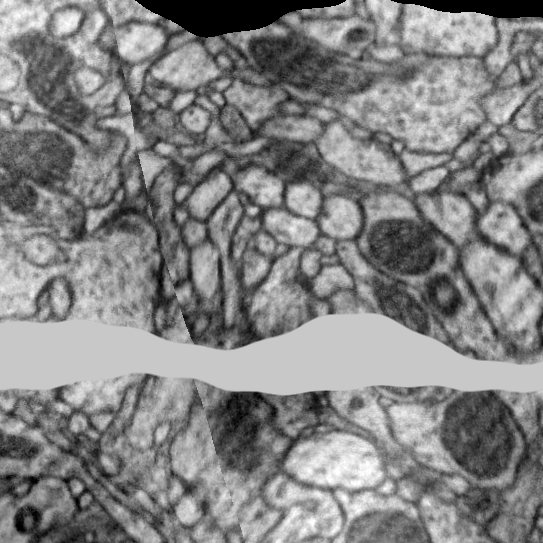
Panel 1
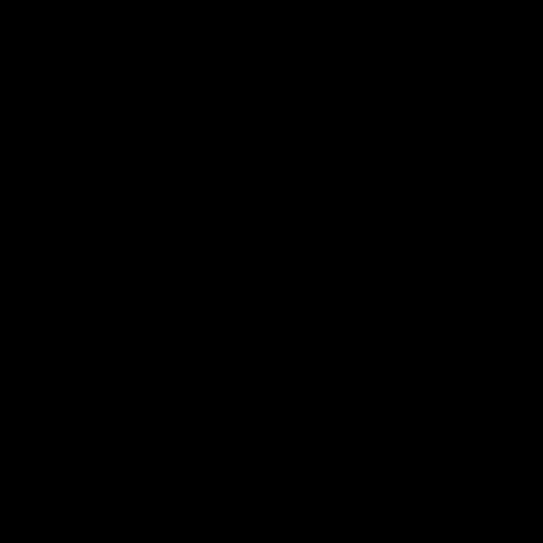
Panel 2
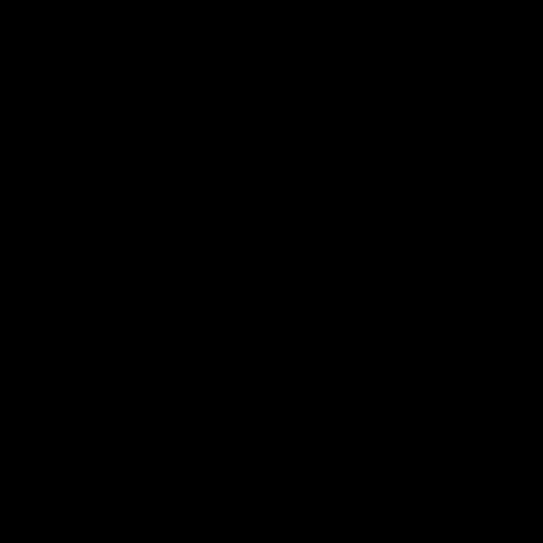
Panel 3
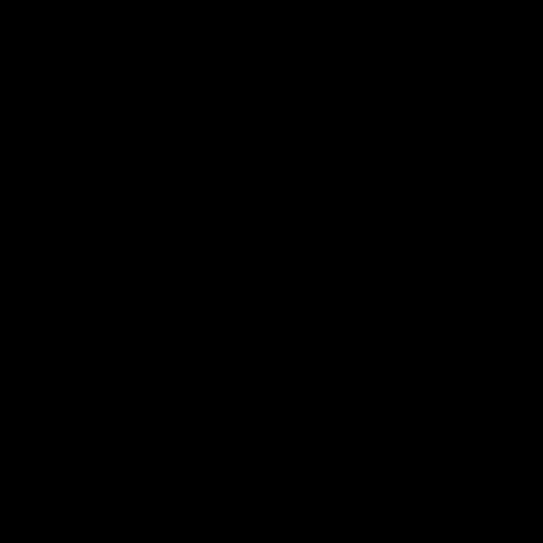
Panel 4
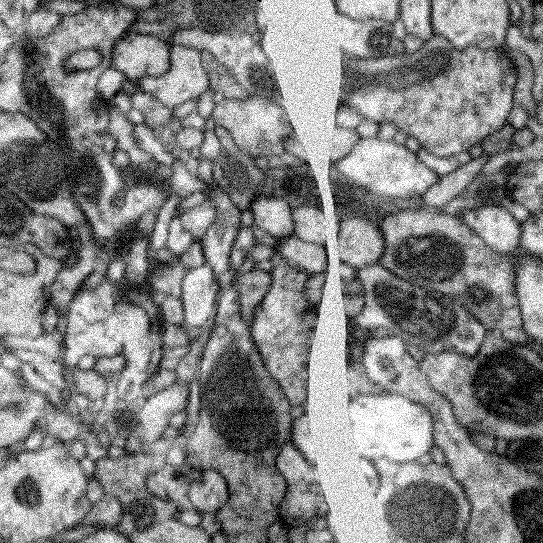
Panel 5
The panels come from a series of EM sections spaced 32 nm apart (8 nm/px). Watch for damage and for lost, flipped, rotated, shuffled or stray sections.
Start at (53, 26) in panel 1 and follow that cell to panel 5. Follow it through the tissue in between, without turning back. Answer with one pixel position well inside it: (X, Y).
(85, 59)

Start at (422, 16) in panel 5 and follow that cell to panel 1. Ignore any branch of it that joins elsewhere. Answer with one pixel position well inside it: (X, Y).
(383, 4)

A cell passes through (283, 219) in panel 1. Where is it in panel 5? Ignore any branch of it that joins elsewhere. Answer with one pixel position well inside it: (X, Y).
(310, 257)

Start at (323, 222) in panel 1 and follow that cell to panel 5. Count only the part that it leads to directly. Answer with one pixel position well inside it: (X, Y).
(356, 245)

